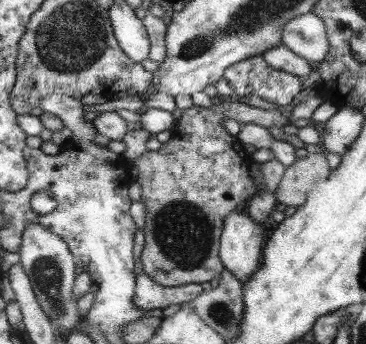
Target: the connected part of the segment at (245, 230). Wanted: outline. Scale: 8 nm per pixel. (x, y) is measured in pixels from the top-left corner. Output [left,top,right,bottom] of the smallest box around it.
[222,213,263,281]

